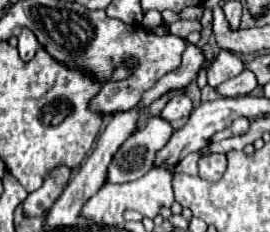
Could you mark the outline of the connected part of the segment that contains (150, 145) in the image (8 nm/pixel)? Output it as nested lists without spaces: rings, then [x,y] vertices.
[[[160,116],[150,118],[146,128],[132,134],[114,154],[106,172],[106,182],[122,184],[148,174],[154,168],[156,152],[168,144],[172,134],[174,128],[170,122]]]

